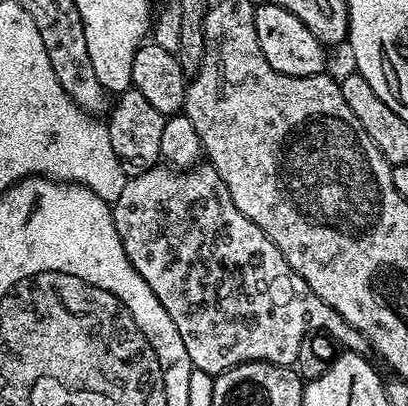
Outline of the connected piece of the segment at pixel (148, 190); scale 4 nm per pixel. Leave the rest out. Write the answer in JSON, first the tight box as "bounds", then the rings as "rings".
{"bounds":[111,163,369,375],"rings":[[[210,163],[196,164],[186,171],[176,171],[171,167],[156,167],[136,177],[128,177],[121,195],[113,202],[111,214],[113,223],[117,227],[117,235],[121,239],[121,247],[125,247],[125,255],[129,259],[129,263],[133,263],[133,267],[141,275],[141,279],[145,279],[145,283],[149,283],[153,295],[157,295],[157,299],[161,299],[161,307],[165,307],[165,311],[169,311],[169,319],[173,319],[177,331],[181,331],[181,343],[185,343],[185,351],[189,351],[189,359],[194,368],[218,375],[235,365],[244,365],[247,361],[268,361],[274,365],[291,367],[294,366],[297,359],[297,351],[301,351],[301,339],[305,339],[305,335],[320,331],[335,338],[344,350],[362,354],[368,352],[369,346],[365,335],[361,335],[361,331],[357,331],[349,323],[345,323],[345,319],[341,319],[341,315],[337,315],[337,311],[333,311],[333,307],[325,304],[312,291],[309,283],[305,283],[305,279],[301,279],[301,275],[297,275],[297,271],[293,271],[293,267],[289,267],[289,263],[285,263],[281,251],[277,251],[277,247],[273,247],[273,243],[265,235],[265,231],[261,231],[261,227],[257,227],[257,223],[253,223],[245,215],[241,215],[241,211],[237,211],[237,207],[229,195],[229,187],[225,187],[221,175],[217,175],[217,171]]]}

